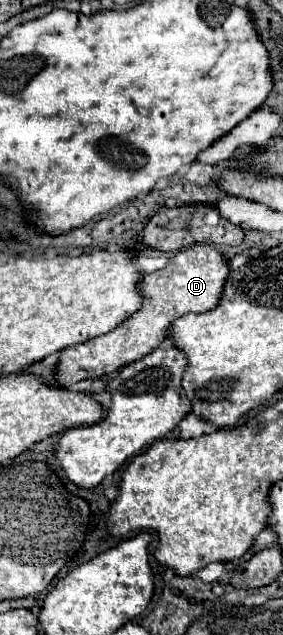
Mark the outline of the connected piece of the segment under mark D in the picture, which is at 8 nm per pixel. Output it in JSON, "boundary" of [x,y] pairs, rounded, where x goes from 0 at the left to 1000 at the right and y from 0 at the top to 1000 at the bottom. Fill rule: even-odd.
{"boundary":[[[700,383],[700,389],[664,389],[657,395],[622,398],[580,424],[544,427],[502,439],[516,477],[502,480],[495,490],[481,490],[459,502],[445,502],[389,524],[346,528],[304,540],[240,546],[212,556],[205,603],[219,609],[254,609],[290,597],[403,587],[445,578],[452,572],[516,562],[580,534],[601,531],[615,502],[657,493],[721,493],[770,483],[770,471],[784,471],[784,452],[806,433],[813,433],[806,405],[742,386]]]}

